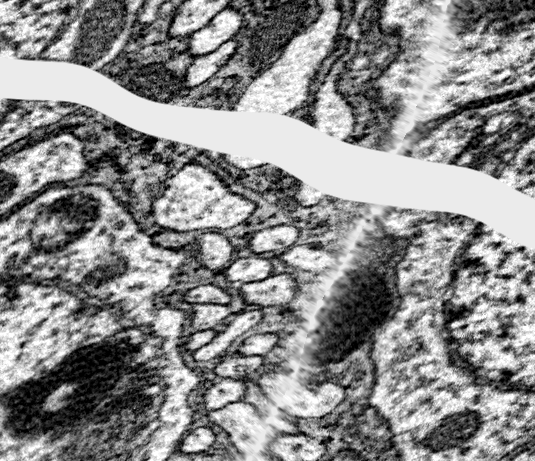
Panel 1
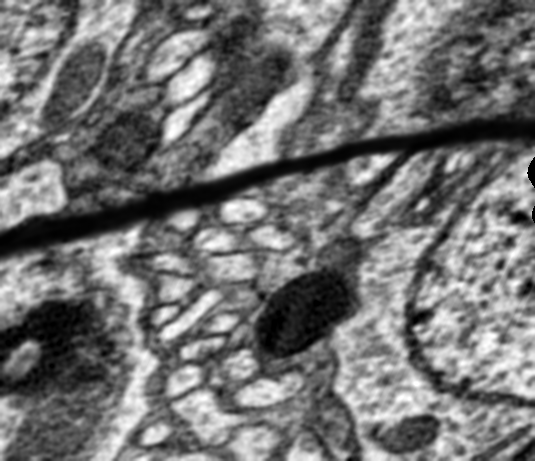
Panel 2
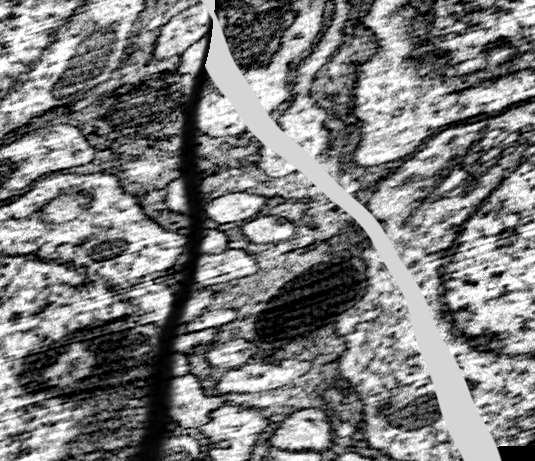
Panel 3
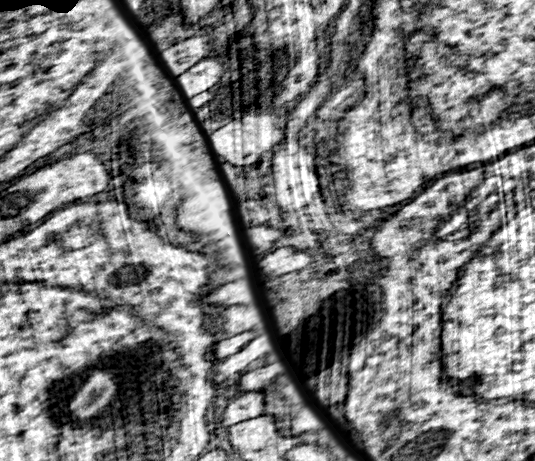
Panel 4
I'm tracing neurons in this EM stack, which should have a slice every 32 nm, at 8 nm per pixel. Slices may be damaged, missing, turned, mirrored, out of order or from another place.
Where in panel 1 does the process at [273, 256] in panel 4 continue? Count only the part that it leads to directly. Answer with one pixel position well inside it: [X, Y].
[311, 258]

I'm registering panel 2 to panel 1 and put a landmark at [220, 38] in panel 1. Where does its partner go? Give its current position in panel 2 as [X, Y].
[200, 82]

